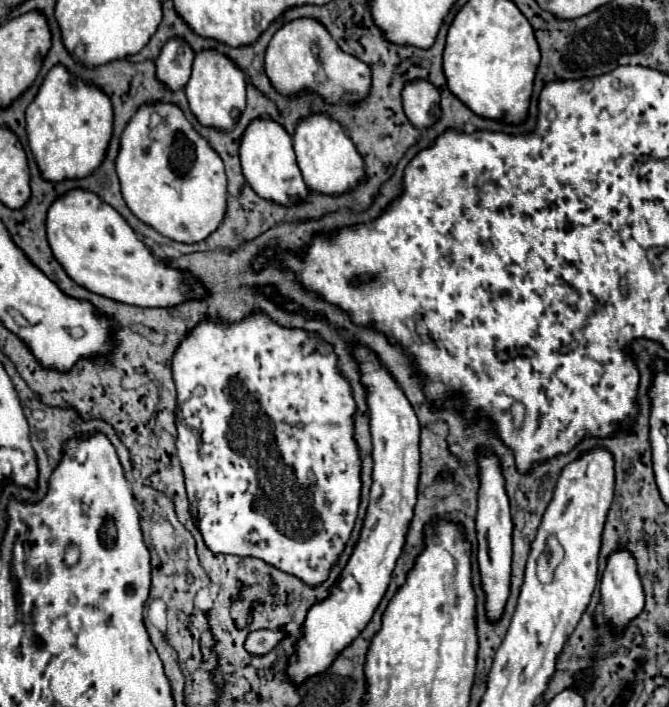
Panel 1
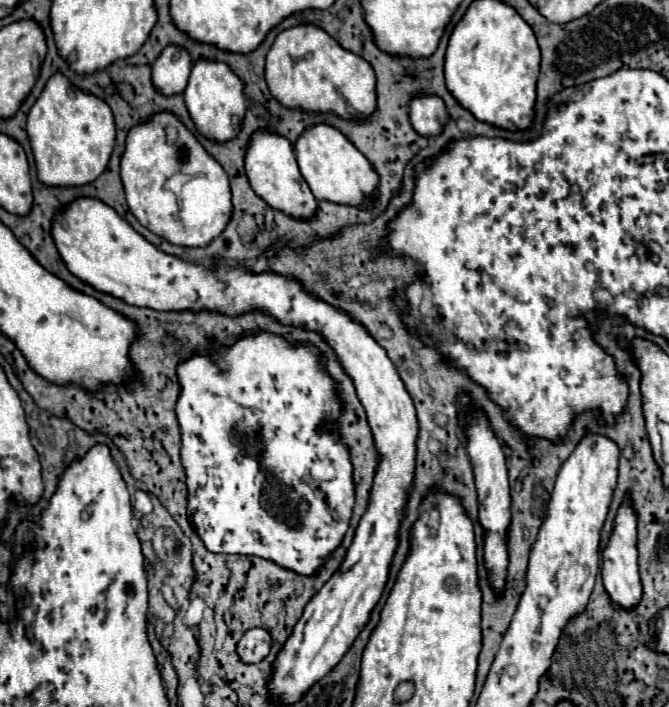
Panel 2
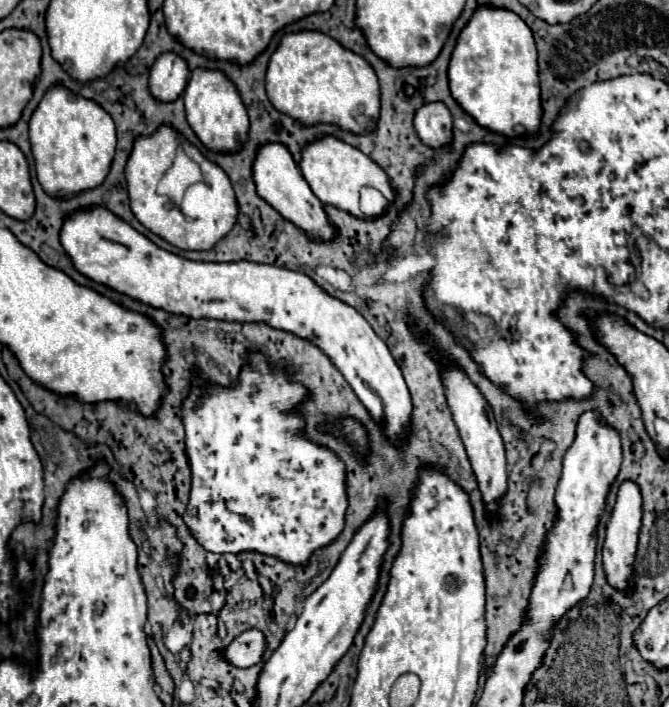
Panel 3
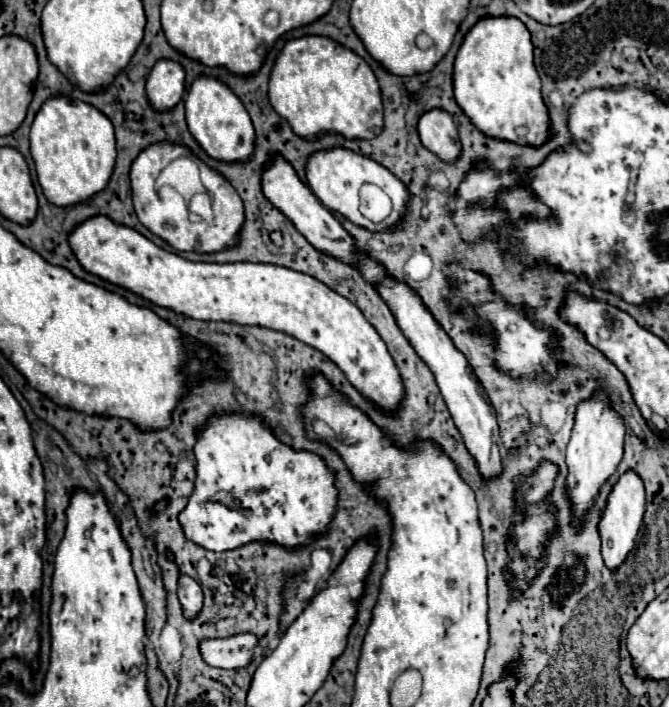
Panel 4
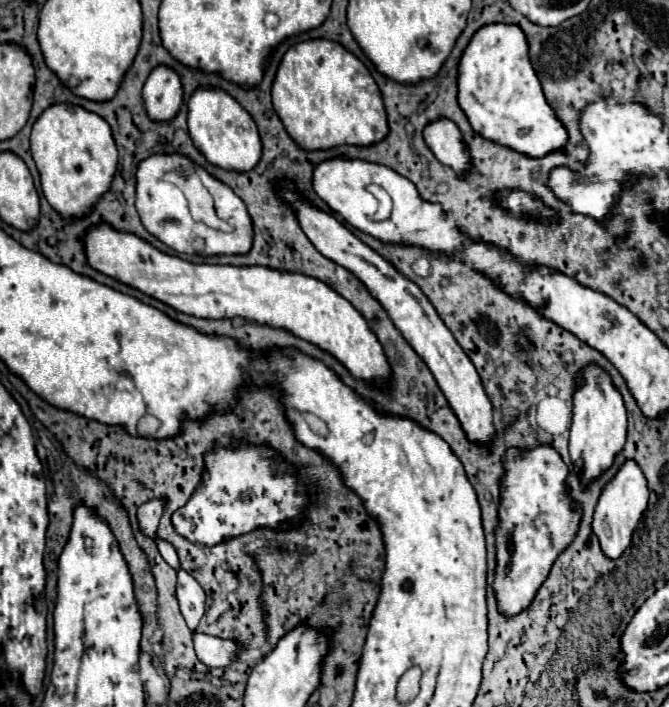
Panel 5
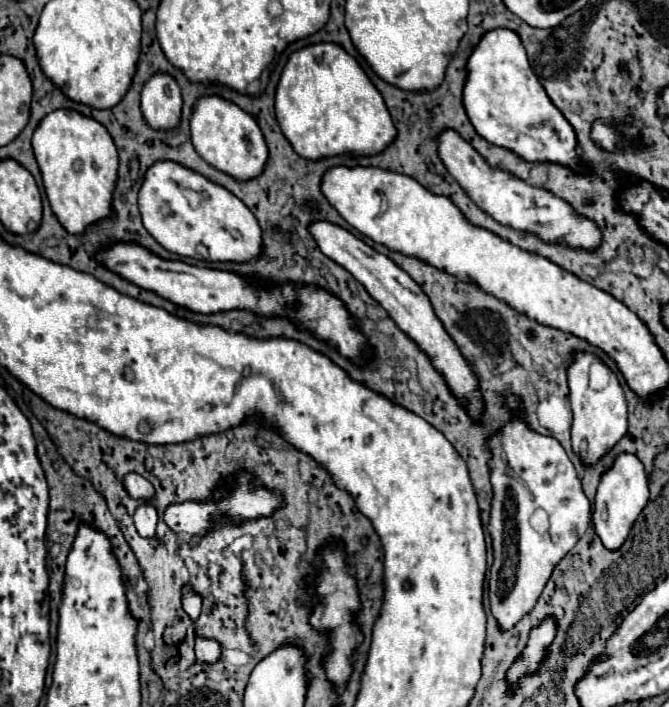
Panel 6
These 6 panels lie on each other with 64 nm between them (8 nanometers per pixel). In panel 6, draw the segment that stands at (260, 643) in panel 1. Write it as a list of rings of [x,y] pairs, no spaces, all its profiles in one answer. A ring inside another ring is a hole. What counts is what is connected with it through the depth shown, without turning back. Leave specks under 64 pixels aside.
[[[196,638],[196,658],[204,662],[216,662],[220,658],[220,644],[208,638]]]

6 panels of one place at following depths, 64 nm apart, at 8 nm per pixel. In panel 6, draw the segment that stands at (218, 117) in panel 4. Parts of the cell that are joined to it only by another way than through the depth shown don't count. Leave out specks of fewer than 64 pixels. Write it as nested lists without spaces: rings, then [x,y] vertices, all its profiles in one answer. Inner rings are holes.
[[[206,96],[196,102],[194,116],[190,120],[190,132],[196,152],[216,170],[236,178],[238,182],[246,182],[258,178],[264,172],[268,162],[268,146],[264,136],[256,124],[256,120],[240,110],[236,104],[220,98],[220,96]]]

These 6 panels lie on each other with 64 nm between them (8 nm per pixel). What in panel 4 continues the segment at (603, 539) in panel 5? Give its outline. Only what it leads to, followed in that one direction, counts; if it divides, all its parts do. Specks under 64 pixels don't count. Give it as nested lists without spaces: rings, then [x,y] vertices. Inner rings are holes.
[[[628,470],[618,478],[612,492],[608,494],[606,506],[602,510],[602,518],[598,522],[598,532],[602,538],[602,556],[604,556],[604,564],[608,568],[614,570],[616,566],[620,566],[620,562],[624,562],[628,552],[634,548],[634,540],[640,530],[644,510],[646,510],[644,482],[640,480],[640,476],[634,470]]]

